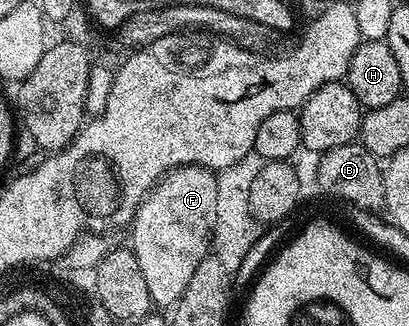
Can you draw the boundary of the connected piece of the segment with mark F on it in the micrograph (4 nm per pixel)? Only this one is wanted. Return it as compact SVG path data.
M177 167L153 186L135 213L131 224L131 232L133 231L131 250L139 263L139 268L143 271L152 302L158 308L176 307L183 289L187 289L187 281L191 281L195 269L199 269L199 261L203 261L203 257L209 254L213 239L216 192L217 177L208 167Z

